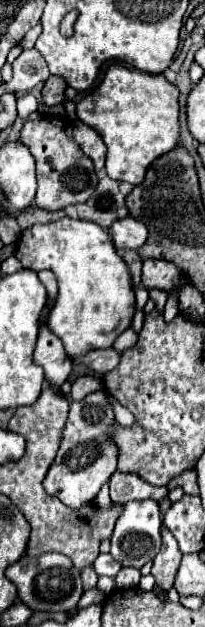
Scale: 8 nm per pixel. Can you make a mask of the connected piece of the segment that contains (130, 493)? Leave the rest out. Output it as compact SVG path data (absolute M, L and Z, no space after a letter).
M116 472L110 478L110 498L112 498L112 502L118 502L118 504L126 504L130 500L142 500L142 498L162 500L164 488L144 484L144 480L140 480L140 476Z

